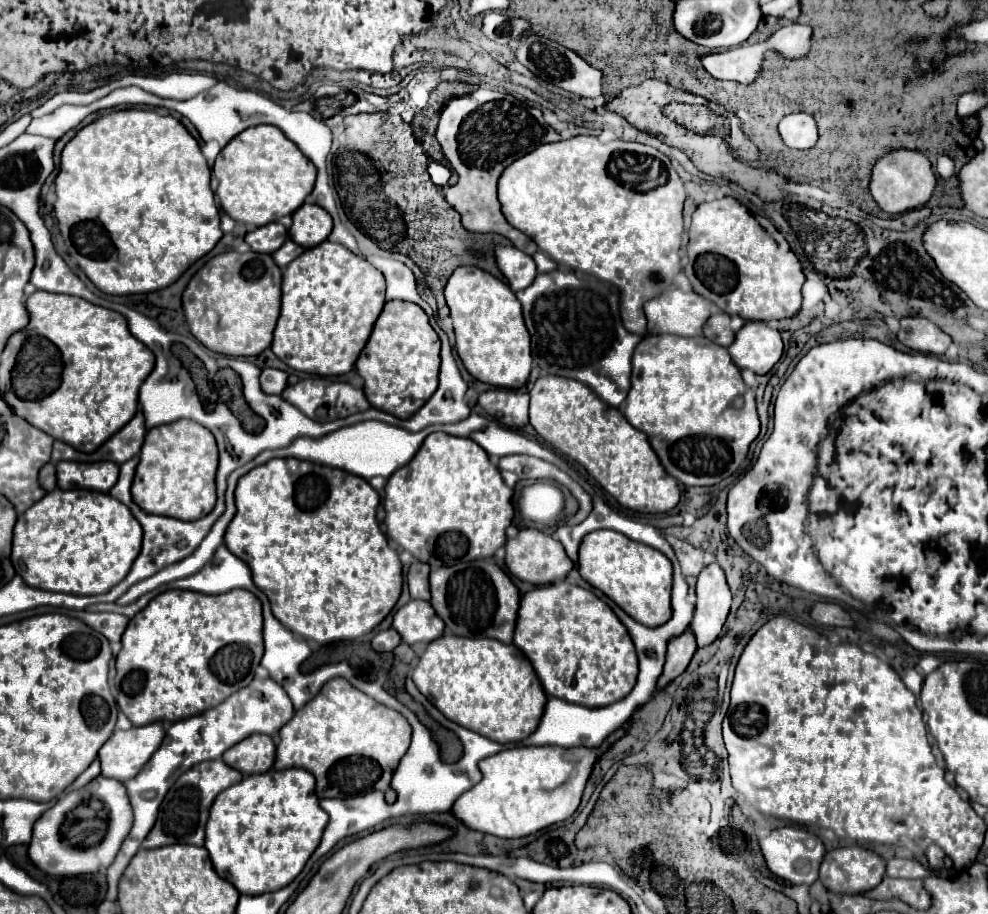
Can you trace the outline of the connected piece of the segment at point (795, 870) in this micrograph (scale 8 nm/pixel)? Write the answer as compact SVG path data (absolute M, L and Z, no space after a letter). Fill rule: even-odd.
M783 826L783 828L773 830L759 844L767 860L767 866L775 876L789 880L791 884L813 884L819 878L819 864L825 856L825 846L817 834L811 834L795 826Z

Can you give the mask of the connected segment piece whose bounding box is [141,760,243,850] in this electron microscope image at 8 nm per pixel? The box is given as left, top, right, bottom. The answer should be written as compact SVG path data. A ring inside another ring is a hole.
M209 760L201 762L193 768L189 768L167 792L155 826L143 840L143 848L159 848L159 846L169 846L169 844L193 844L193 846L203 846L205 840L205 822L209 818L209 808L213 800L217 798L219 792L225 788L237 784L243 780L243 774L237 772L235 768L227 766L223 760Z

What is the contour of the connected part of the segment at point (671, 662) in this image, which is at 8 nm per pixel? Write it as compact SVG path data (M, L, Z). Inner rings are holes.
M687 626L683 634L673 636L667 644L667 662L665 662L665 672L661 674L659 682L657 682L657 690L663 688L667 682L671 682L675 676L679 676L681 672L685 672L689 660L693 658L697 650L695 644L695 634L693 630Z

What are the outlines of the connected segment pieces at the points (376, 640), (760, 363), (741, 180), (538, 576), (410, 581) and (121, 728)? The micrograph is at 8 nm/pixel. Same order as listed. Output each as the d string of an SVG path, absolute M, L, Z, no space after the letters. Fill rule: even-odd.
M389 628L389 630L383 630L383 632L377 632L371 640L371 646L377 650L377 652L393 652L397 646L401 644L401 636Z
M757 320L745 321L745 326L735 334L735 342L729 346L729 354L739 368L749 368L755 374L767 374L779 362L783 354L783 342L776 329Z
M645 80L639 86L625 88L613 102L607 104L607 108L617 112L617 114L621 114L631 126L635 126L635 128L639 128L639 130L643 130L647 134L653 134L655 138L659 138L661 142L665 142L669 146L675 146L675 148L683 150L701 172L705 172L709 176L729 178L731 182L739 184L741 188L757 194L761 200L781 200L781 196L783 196L783 182L785 182L781 176L777 176L775 172L769 172L769 170L759 170L759 168L745 166L743 162L733 158L729 144L723 138L719 138L719 136L701 136L701 134L695 134L695 132L671 122L667 116L663 116L661 108L672 102L708 105L720 115L726 111L721 105L708 102L701 96L677 90L677 88L673 88L673 86L669 86L669 84L661 82L661 80Z
M523 528L515 538L505 542L505 566L515 578L539 586L539 584L551 584L555 580L567 578L569 570L573 568L573 562L567 558L559 540L535 528Z
M415 562L409 566L407 572L407 586L411 592L411 598L419 600L429 600L429 566L423 562Z
M119 711L111 738L99 750L101 774L105 778L115 778L119 782L127 782L127 780L135 778L139 774L139 770L145 766L145 762L153 756L153 752L161 746L163 738L165 738L165 730L163 730L163 724L161 722L153 722L153 724L135 728L123 712Z

